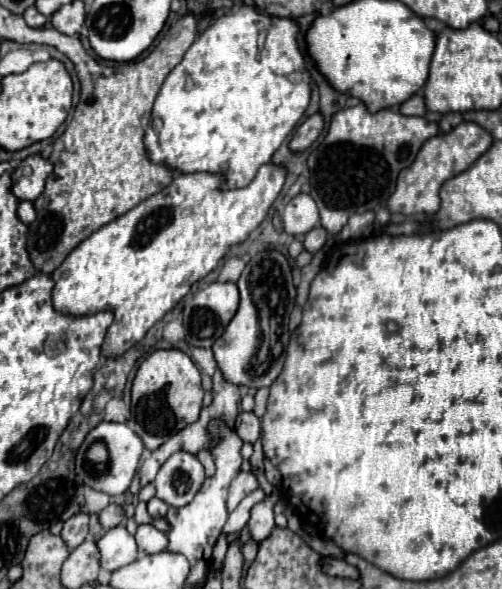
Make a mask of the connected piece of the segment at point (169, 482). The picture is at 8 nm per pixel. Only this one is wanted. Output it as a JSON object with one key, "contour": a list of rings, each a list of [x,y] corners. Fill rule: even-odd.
{"contour":[[[190,452],[172,454],[156,474],[156,496],[168,506],[186,506],[192,502],[204,482],[204,466]]]}

